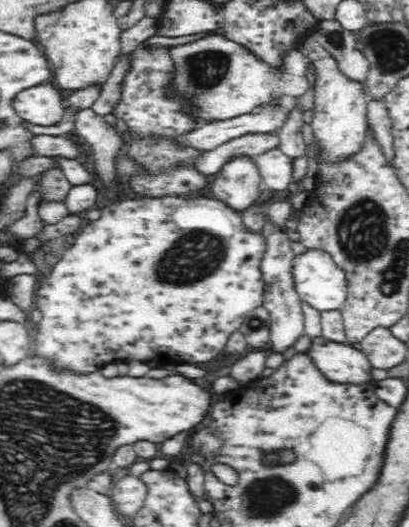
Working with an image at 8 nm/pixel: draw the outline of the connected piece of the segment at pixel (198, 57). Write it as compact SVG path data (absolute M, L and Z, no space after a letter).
M208 35L187 44L166 46L165 50L172 61L172 69L169 70L168 84L161 94L166 99L180 99L180 108L177 110L196 124L199 121L224 121L248 114L273 95L302 96L313 83L306 72L313 60L298 48L287 52L282 71L269 70L260 59L248 54L244 47L228 42L222 35Z

